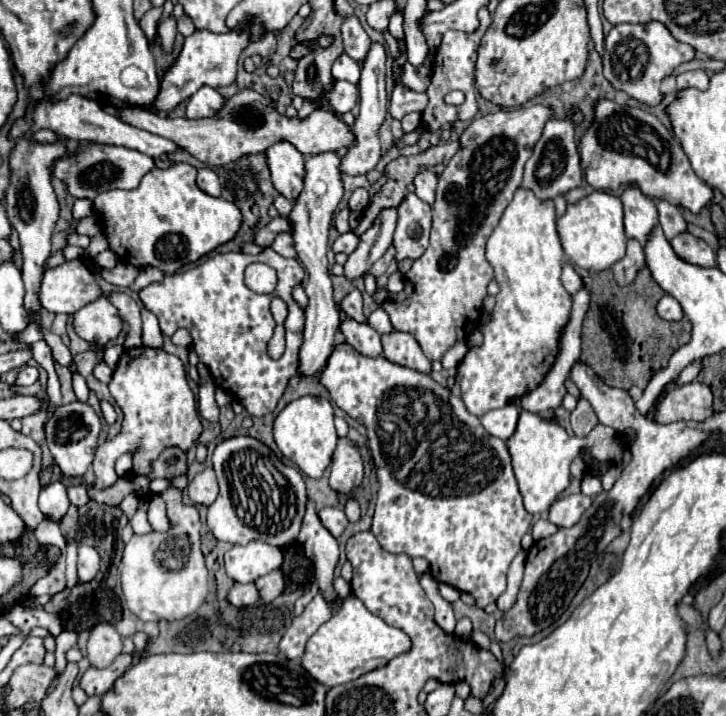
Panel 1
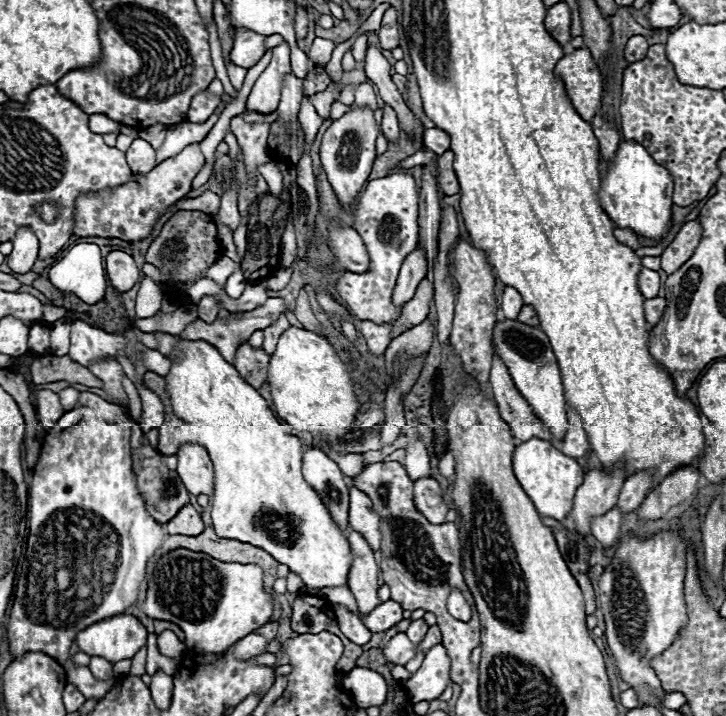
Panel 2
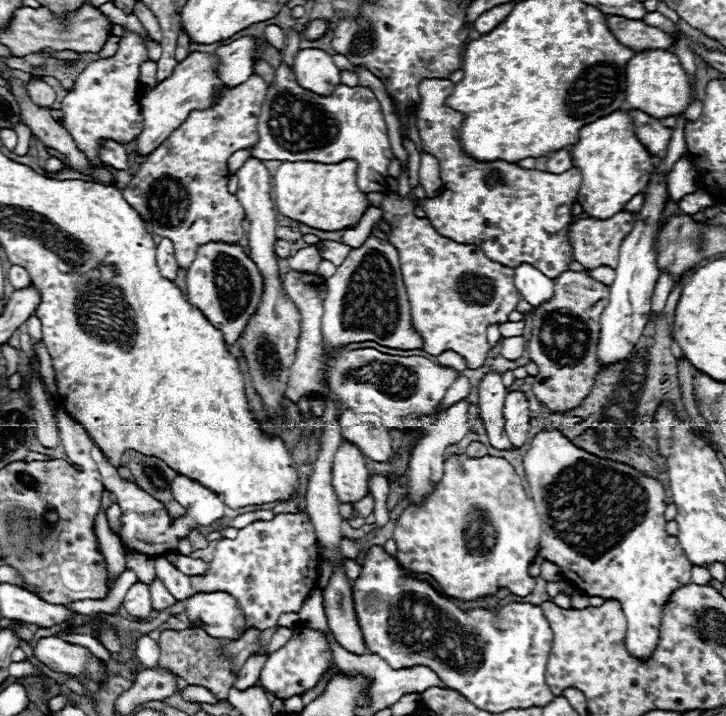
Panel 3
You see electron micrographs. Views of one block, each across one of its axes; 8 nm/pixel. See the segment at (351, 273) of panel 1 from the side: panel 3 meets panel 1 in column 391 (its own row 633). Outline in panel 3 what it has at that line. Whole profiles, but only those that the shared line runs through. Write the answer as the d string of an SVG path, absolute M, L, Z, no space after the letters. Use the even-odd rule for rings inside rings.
M212 592L212 594L196 594L184 600L186 614L192 622L202 622L202 630L206 630L214 638L230 638L238 640L246 632L246 616L238 608L238 600L228 592Z

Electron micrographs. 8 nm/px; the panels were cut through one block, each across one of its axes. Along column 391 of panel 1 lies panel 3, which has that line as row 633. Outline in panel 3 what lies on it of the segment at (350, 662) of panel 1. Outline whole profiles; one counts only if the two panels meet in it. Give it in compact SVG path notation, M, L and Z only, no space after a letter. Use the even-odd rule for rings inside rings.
M558 430L538 432L530 440L530 448L522 458L522 464L530 484L530 498L534 500L542 518L540 556L560 566L564 580L568 580L580 592L620 602L628 622L624 646L630 656L646 662L658 646L662 610L674 590L690 584L692 568L692 562L686 558L680 540L666 532L664 486L626 464L604 460L576 448Z

